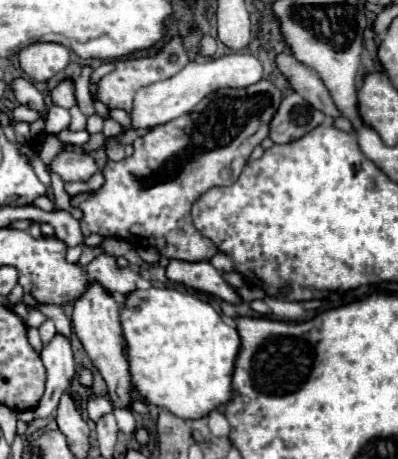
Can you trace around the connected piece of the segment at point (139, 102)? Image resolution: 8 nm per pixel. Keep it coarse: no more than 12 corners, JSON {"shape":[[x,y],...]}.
{"shape":[[252,54],[188,62],[134,96],[132,124],[150,130],[206,94],[264,78]]}

